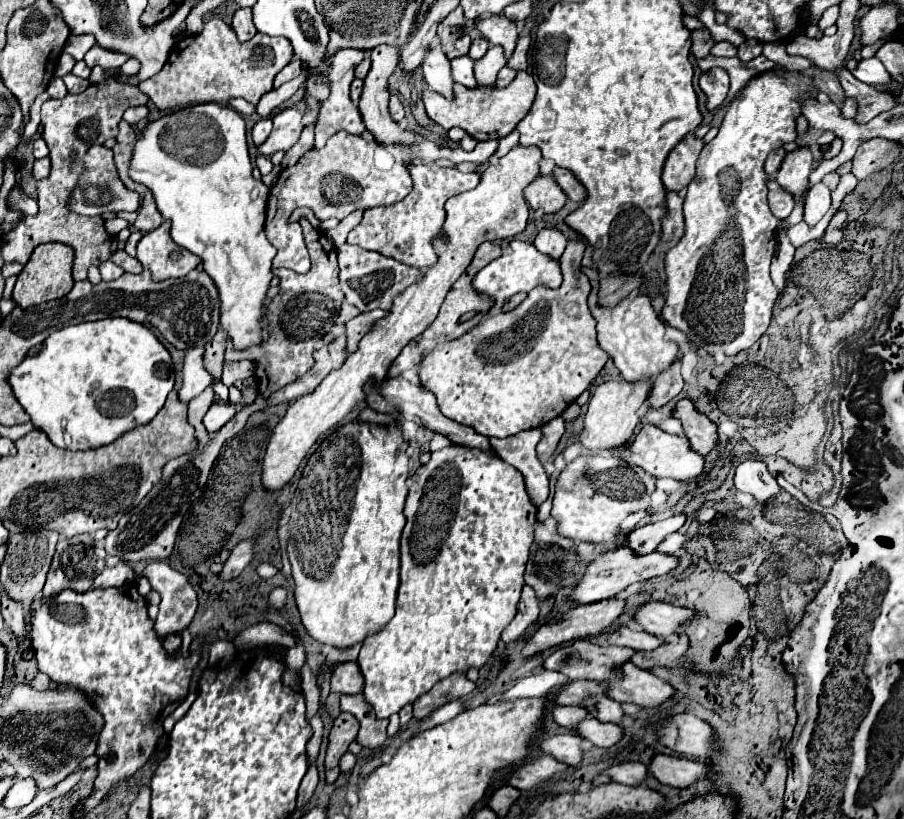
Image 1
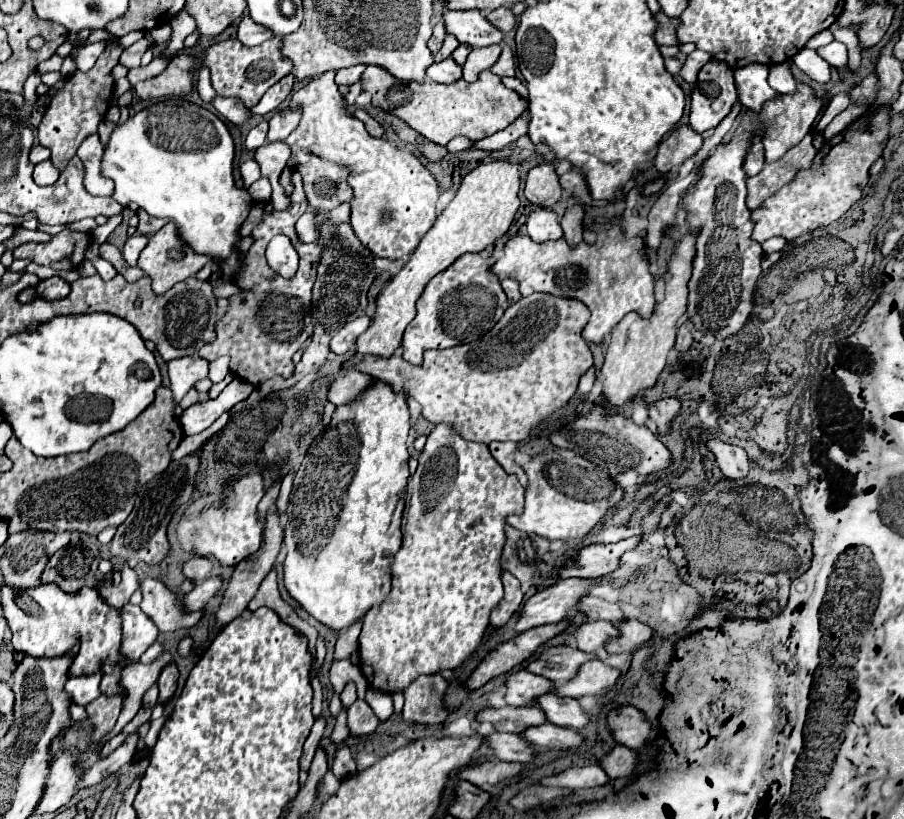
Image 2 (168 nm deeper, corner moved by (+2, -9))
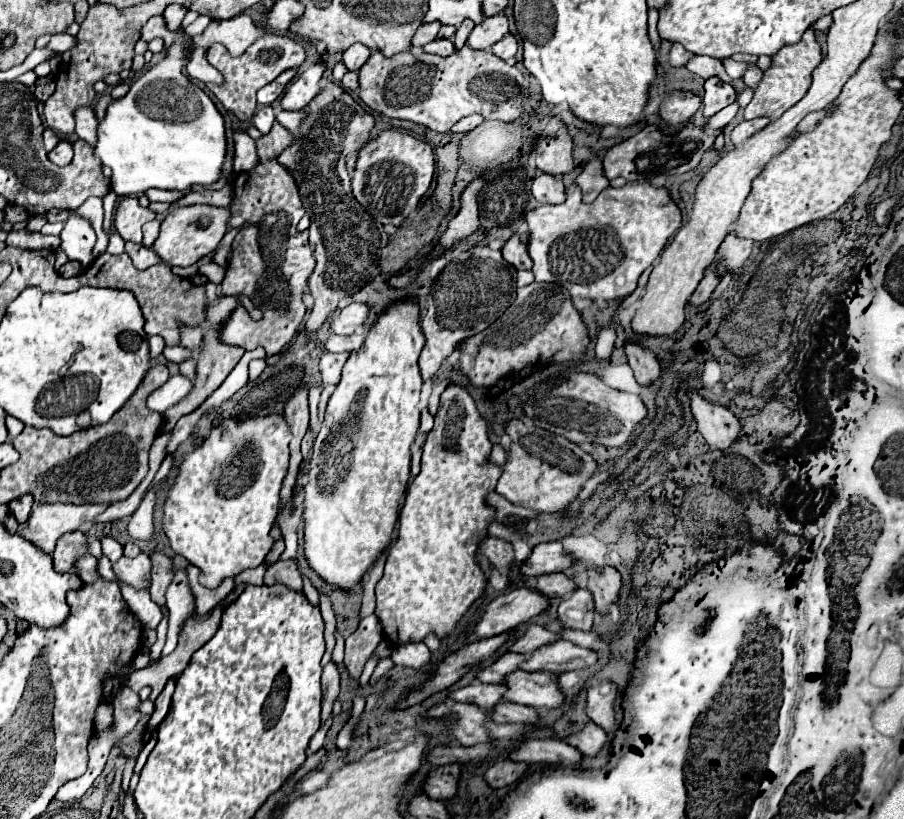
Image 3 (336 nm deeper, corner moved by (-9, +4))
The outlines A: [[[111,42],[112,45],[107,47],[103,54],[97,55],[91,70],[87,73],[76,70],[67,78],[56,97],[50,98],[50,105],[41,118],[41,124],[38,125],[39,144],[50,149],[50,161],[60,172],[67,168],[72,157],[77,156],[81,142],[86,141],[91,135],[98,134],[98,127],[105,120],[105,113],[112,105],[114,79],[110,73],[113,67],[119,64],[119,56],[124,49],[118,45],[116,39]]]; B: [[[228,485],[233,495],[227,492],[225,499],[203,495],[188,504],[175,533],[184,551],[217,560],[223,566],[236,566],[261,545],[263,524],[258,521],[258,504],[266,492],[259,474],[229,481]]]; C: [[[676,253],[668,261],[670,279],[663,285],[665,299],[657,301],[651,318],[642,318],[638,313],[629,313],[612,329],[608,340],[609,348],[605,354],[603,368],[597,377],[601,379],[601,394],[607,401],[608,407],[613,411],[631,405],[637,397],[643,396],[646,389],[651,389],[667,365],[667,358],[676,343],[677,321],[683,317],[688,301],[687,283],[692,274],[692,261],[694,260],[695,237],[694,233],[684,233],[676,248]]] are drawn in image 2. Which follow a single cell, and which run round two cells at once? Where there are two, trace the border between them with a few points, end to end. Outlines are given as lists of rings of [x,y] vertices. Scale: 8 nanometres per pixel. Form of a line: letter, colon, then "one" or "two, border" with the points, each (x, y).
A: one
B: one
C: one

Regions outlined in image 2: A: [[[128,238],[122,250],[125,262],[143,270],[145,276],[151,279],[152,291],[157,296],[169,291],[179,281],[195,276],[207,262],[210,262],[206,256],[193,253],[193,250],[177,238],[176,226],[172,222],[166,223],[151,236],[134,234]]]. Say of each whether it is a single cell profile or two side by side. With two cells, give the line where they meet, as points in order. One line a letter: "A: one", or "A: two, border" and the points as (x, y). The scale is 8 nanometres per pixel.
A: two, border (150, 236), (138, 254), (136, 266)

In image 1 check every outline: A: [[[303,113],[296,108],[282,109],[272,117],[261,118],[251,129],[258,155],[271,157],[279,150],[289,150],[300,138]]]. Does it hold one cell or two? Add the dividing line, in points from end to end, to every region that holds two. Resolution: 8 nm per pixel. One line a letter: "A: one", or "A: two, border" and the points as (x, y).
A: two, border (272, 117), (268, 136), (257, 146)

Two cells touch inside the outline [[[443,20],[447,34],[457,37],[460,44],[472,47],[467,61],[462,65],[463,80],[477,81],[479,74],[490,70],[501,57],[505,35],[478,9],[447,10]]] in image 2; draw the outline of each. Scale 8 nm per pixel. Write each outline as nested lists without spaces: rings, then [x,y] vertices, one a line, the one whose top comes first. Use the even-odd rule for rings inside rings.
[[[478,9],[467,11],[447,10],[443,17],[447,34],[457,37],[460,44],[472,48],[504,44],[505,35],[495,28],[486,14]]]
[[[502,44],[489,45],[486,47],[472,48],[467,56],[467,61],[462,65],[463,80],[474,82],[478,80],[482,71],[490,70],[502,53]]]

